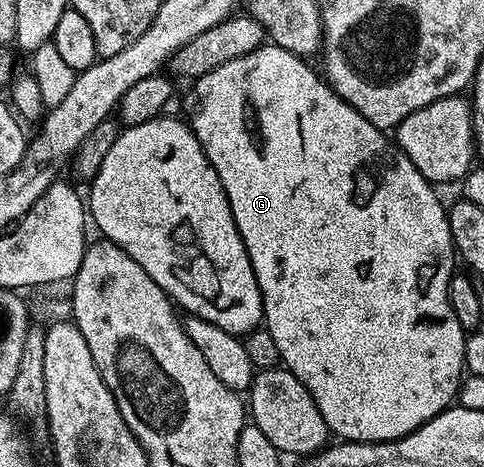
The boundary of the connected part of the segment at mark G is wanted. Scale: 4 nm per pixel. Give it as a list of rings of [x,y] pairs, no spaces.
[[[264,44],[256,52],[248,52],[248,56],[240,56],[240,60],[228,60],[228,64],[220,64],[220,68],[200,76],[191,85],[194,87],[190,90],[190,104],[188,100],[188,112],[190,108],[188,125],[192,127],[194,134],[200,140],[200,144],[212,164],[212,168],[216,168],[216,172],[220,176],[220,184],[228,196],[228,204],[232,208],[232,216],[236,220],[236,228],[244,240],[244,248],[248,252],[248,260],[252,260],[252,272],[256,272],[256,284],[260,288],[260,296],[262,297],[264,329],[271,334],[272,339],[276,342],[281,358],[281,365],[294,373],[304,388],[311,394],[316,408],[320,410],[320,415],[327,422],[327,428],[331,435],[348,442],[391,442],[397,438],[408,436],[416,428],[420,428],[425,422],[432,420],[432,416],[436,416],[442,410],[447,409],[457,399],[458,388],[462,384],[466,369],[464,350],[468,334],[467,331],[462,329],[460,320],[456,320],[456,312],[452,312],[452,304],[448,300],[448,284],[456,273],[456,267],[454,267],[454,262],[456,266],[456,253],[454,241],[452,240],[452,232],[448,228],[447,207],[445,205],[441,206],[438,203],[438,194],[434,191],[437,189],[419,172],[416,164],[412,164],[412,160],[408,160],[408,156],[404,156],[404,152],[399,150],[397,145],[391,144],[383,131],[377,130],[372,124],[368,124],[368,120],[364,120],[364,116],[360,116],[360,112],[356,112],[356,108],[352,108],[347,104],[331,88],[330,83],[326,81],[325,77],[317,69],[314,71],[309,64],[310,62],[305,57],[298,57],[292,52],[273,44]]]

